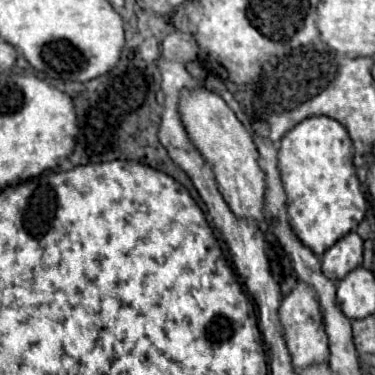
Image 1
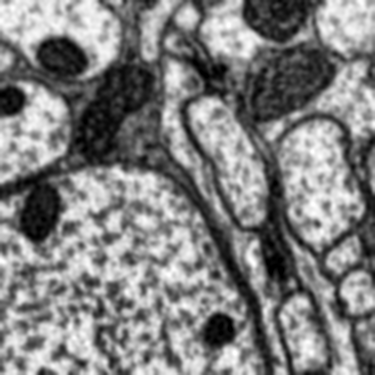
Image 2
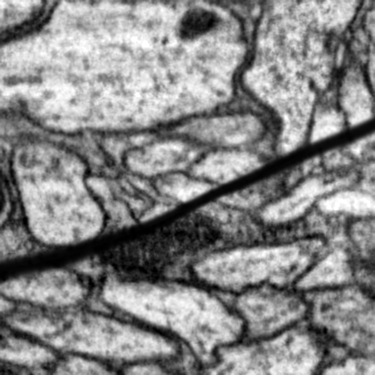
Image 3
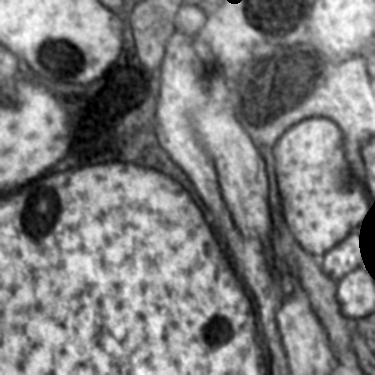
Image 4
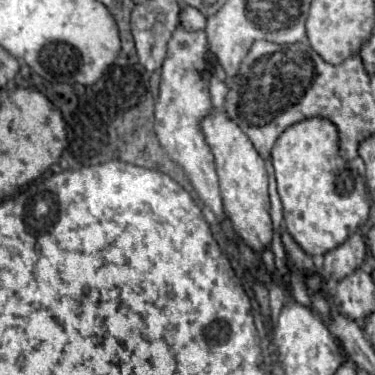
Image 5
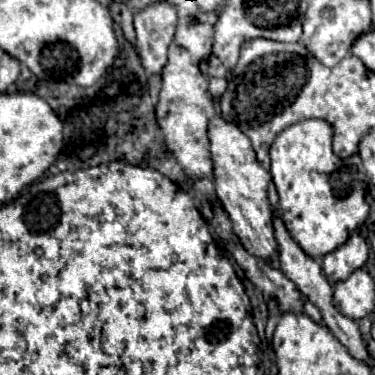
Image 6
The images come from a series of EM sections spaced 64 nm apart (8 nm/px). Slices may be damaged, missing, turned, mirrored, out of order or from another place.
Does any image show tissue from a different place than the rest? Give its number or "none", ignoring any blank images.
3

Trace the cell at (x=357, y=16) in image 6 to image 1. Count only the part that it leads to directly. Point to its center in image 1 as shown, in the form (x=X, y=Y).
(x=351, y=20)

